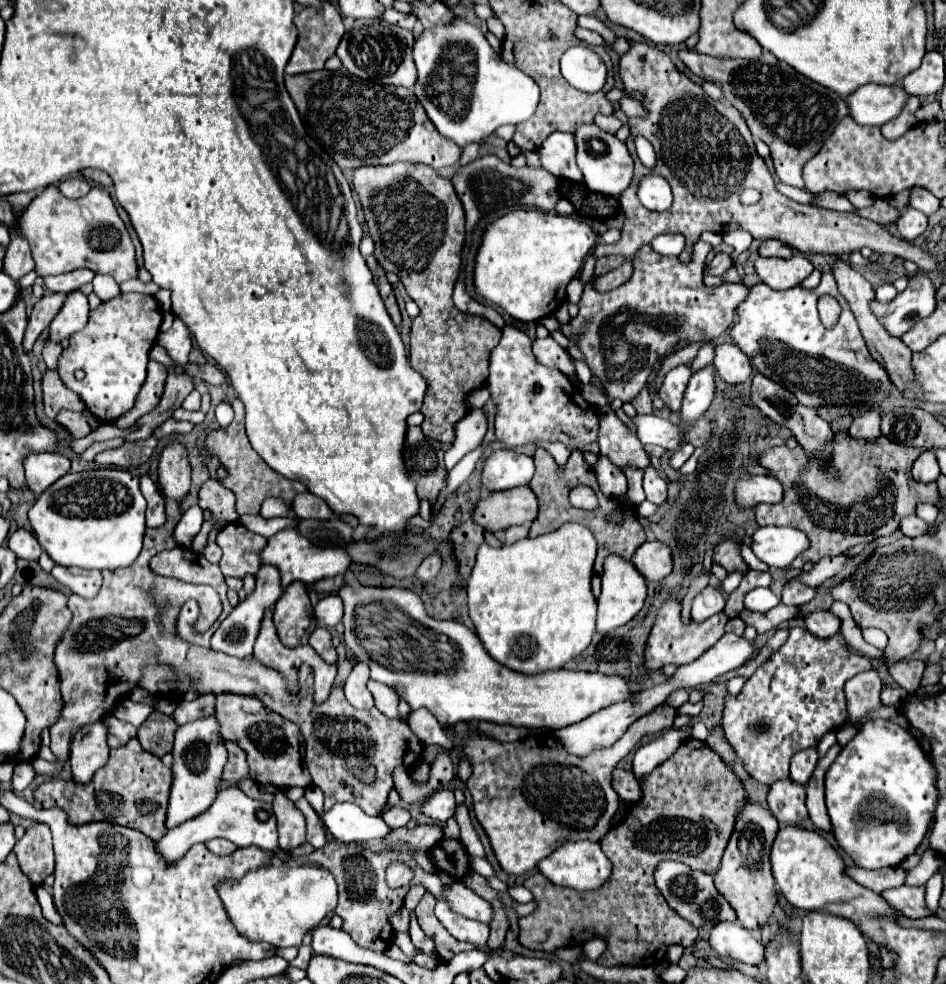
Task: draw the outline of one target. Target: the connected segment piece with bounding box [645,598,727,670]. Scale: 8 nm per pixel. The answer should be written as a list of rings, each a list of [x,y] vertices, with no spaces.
[[[669,598],[661,610],[659,610],[659,616],[657,616],[657,622],[651,630],[651,636],[649,636],[649,646],[647,646],[647,652],[645,652],[645,662],[647,662],[647,668],[649,670],[657,670],[665,664],[687,664],[687,662],[693,662],[695,658],[699,658],[705,650],[709,650],[723,634],[725,634],[725,624],[727,624],[727,616],[721,612],[721,614],[715,614],[711,618],[707,618],[703,624],[691,624],[691,626],[683,626],[681,624],[681,618],[679,618],[679,612],[681,612],[681,602],[677,602],[675,598]]]

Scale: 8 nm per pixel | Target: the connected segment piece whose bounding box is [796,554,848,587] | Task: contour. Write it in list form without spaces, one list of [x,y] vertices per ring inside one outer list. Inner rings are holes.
[[[843,554],[836,557],[825,557],[817,562],[810,572],[801,571],[796,578],[808,586],[818,587],[826,579],[833,577],[834,574],[840,571],[847,560],[848,557]]]

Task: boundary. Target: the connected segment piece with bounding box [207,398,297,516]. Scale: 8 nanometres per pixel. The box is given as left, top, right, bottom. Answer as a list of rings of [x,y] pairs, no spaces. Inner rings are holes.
[[[235,398],[231,402],[233,410],[235,410],[235,418],[233,422],[227,426],[227,428],[219,428],[215,432],[211,432],[207,436],[207,446],[209,450],[219,458],[219,462],[229,470],[229,476],[227,480],[223,480],[223,486],[229,488],[235,498],[237,498],[237,504],[235,504],[235,510],[239,516],[243,514],[253,514],[253,516],[259,516],[259,508],[261,508],[261,502],[267,498],[267,496],[275,496],[275,498],[281,498],[285,500],[287,504],[293,502],[295,498],[295,486],[289,478],[277,474],[273,468],[269,468],[265,464],[265,460],[251,448],[249,440],[247,440],[247,432],[245,432],[245,408],[243,408],[243,402],[239,402],[239,398]]]

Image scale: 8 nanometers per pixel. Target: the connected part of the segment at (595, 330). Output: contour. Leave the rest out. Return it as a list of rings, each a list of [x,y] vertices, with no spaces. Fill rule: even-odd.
[[[699,240],[693,246],[693,256],[689,262],[681,262],[677,256],[663,256],[657,254],[651,246],[643,246],[637,252],[635,264],[633,264],[633,276],[621,284],[619,288],[599,294],[599,296],[581,296],[579,302],[579,314],[575,318],[571,318],[571,322],[567,326],[563,326],[565,336],[573,336],[579,344],[579,348],[583,350],[589,368],[593,370],[593,374],[599,376],[601,384],[605,386],[609,398],[619,398],[623,402],[633,400],[639,390],[647,384],[647,376],[651,372],[651,368],[647,368],[665,352],[671,352],[673,346],[679,340],[689,340],[689,342],[697,342],[697,340],[713,340],[721,334],[725,334],[731,326],[733,326],[733,316],[735,316],[735,308],[741,304],[741,300],[745,300],[749,288],[741,282],[731,284],[725,282],[717,288],[709,288],[703,284],[703,271],[706,266],[706,258],[712,250],[712,246]]]

